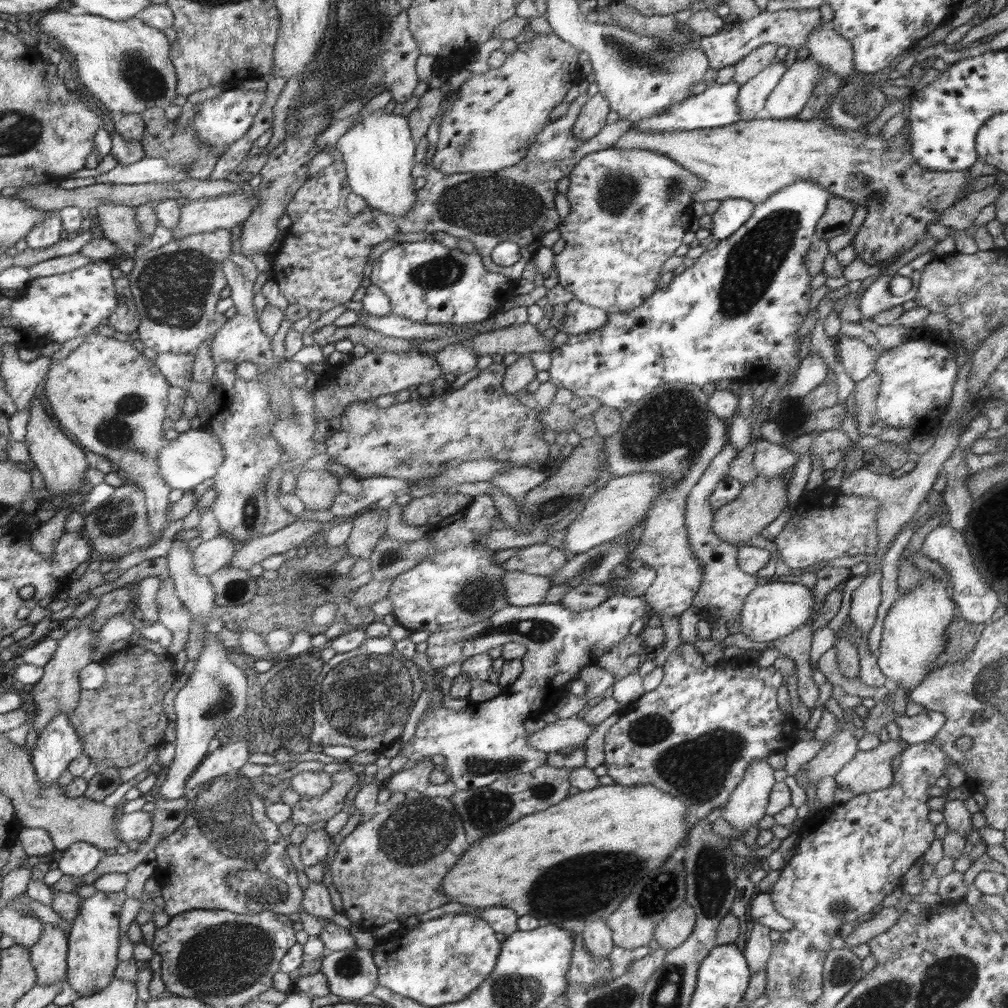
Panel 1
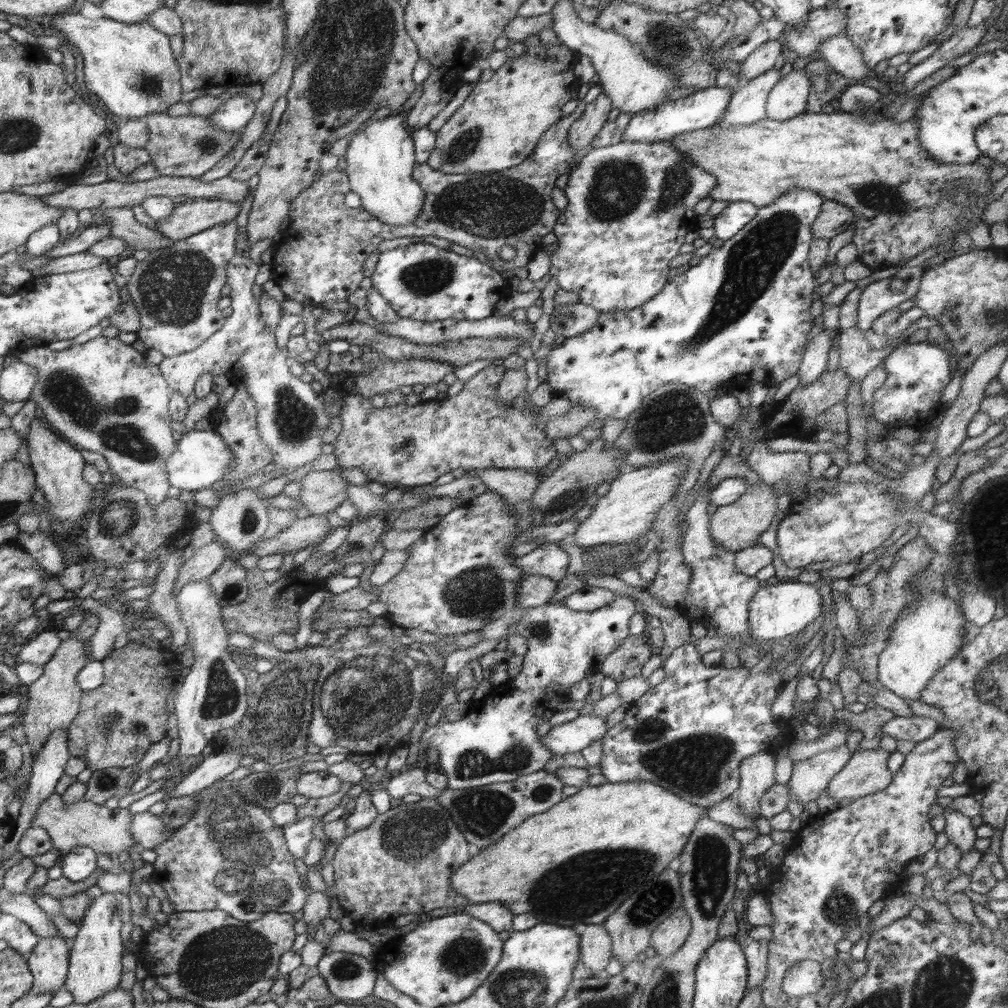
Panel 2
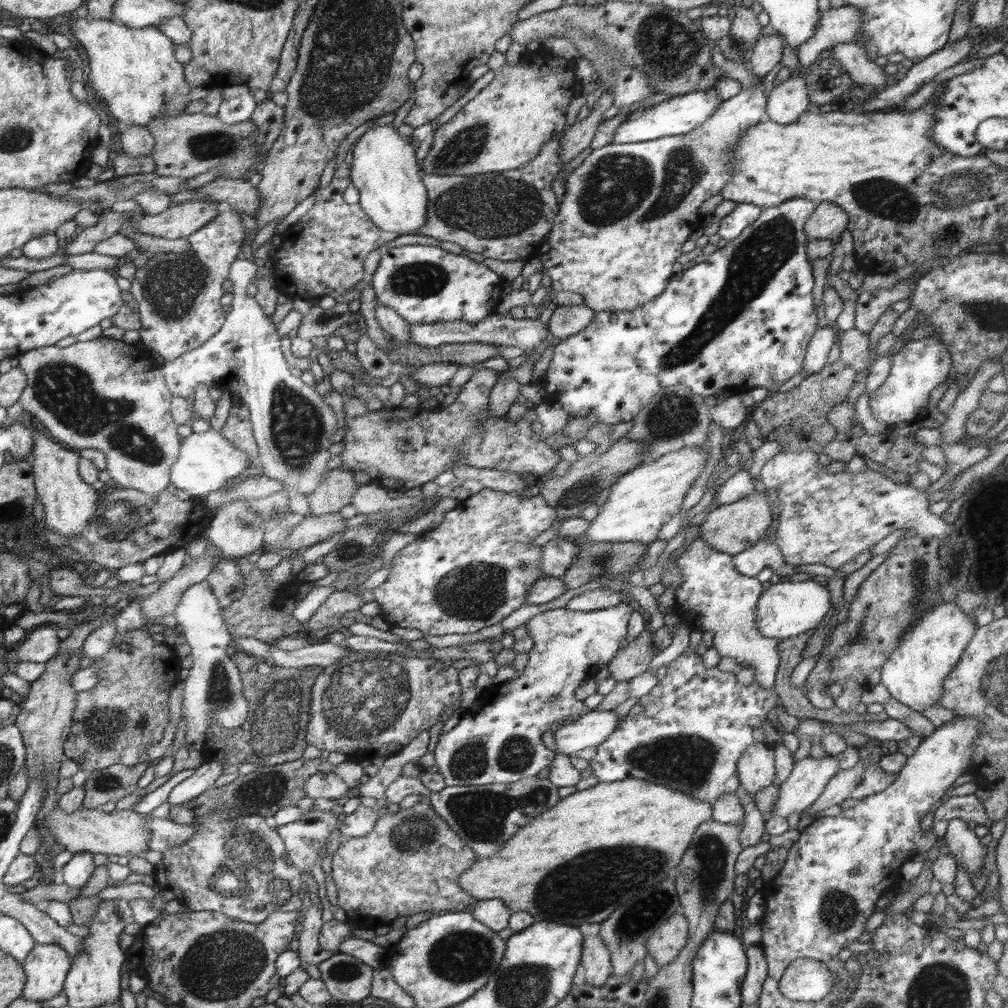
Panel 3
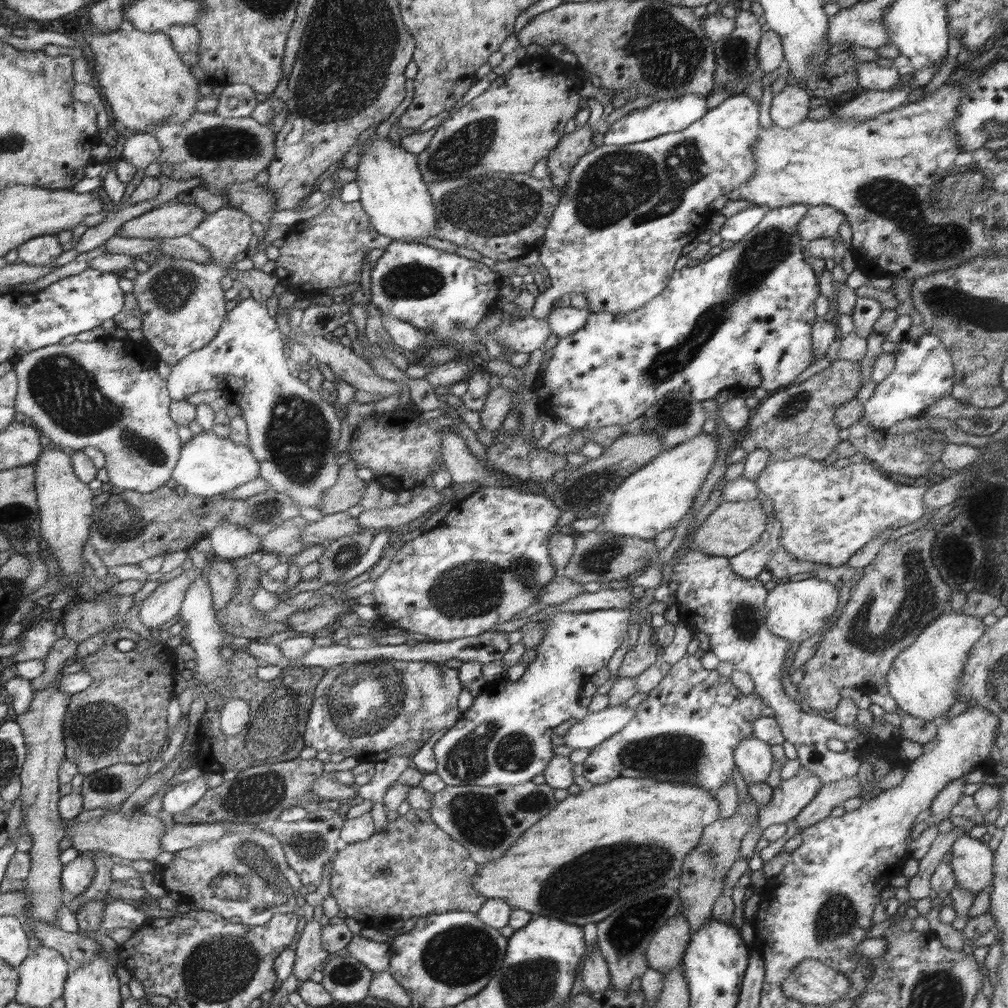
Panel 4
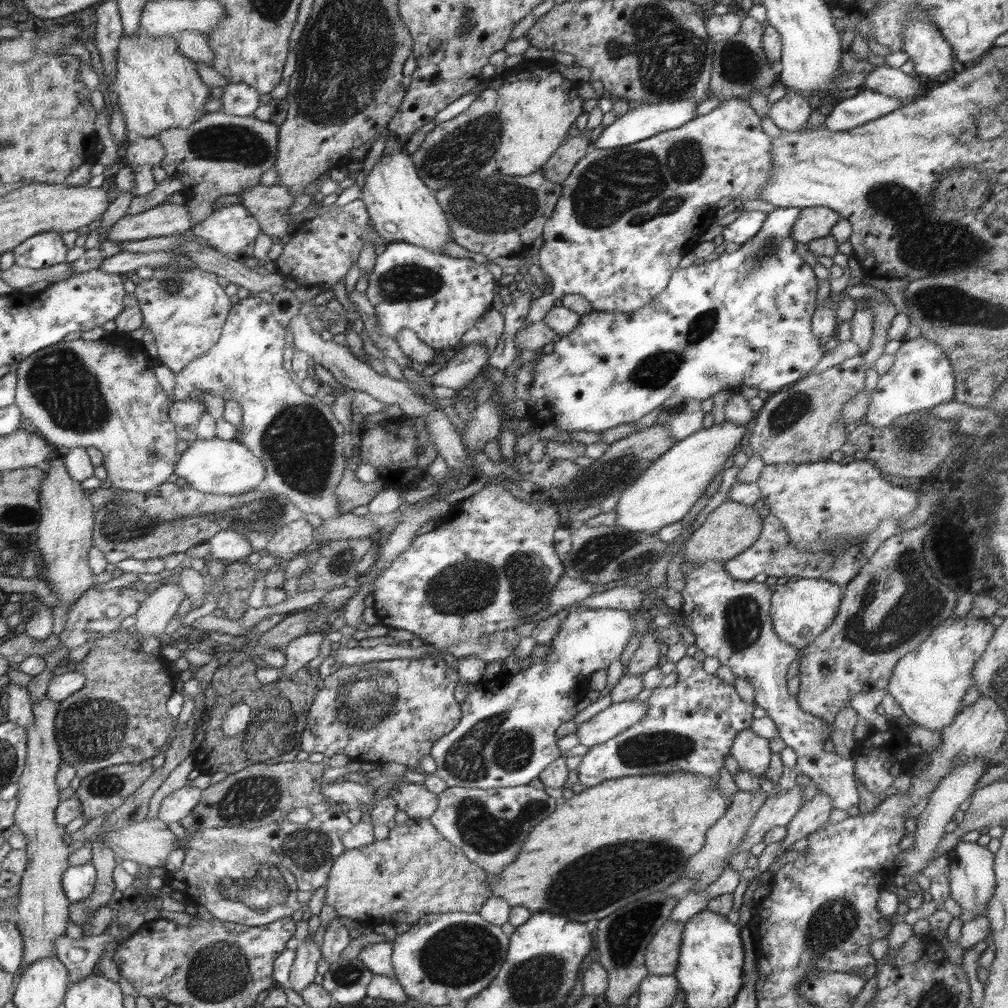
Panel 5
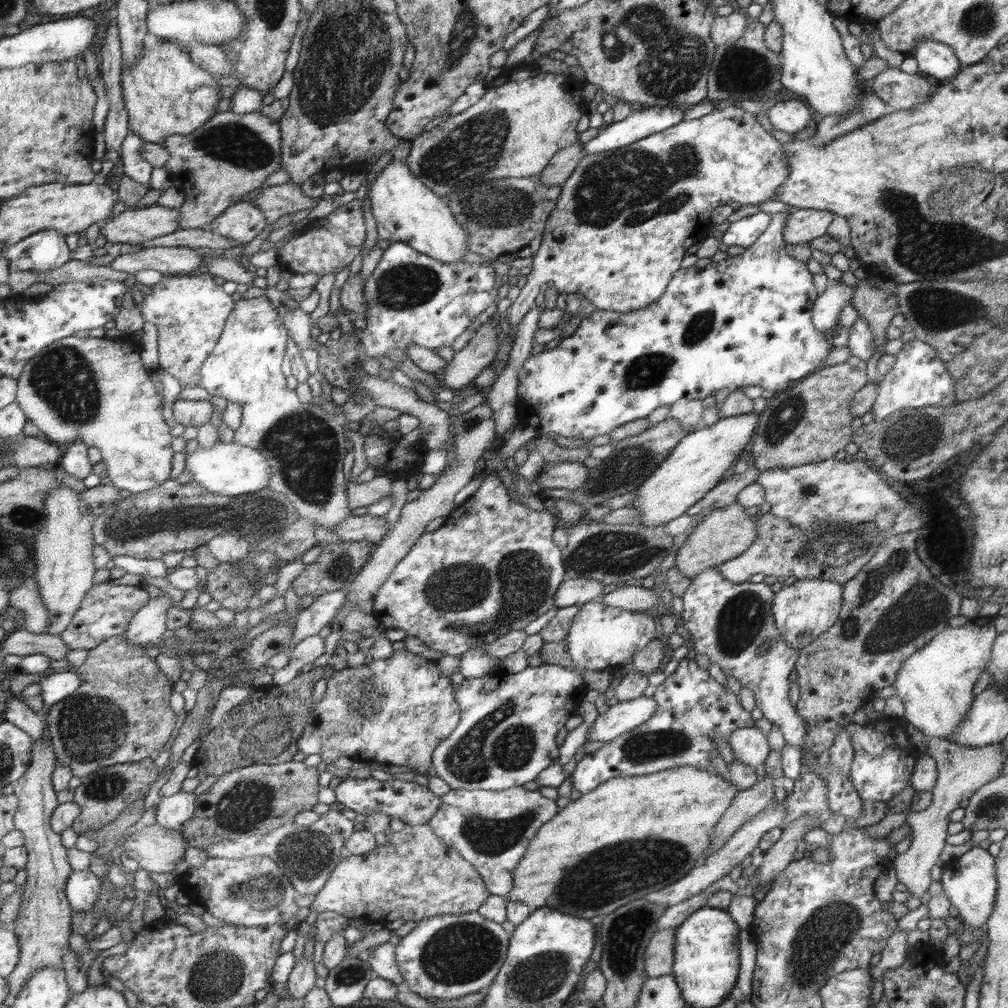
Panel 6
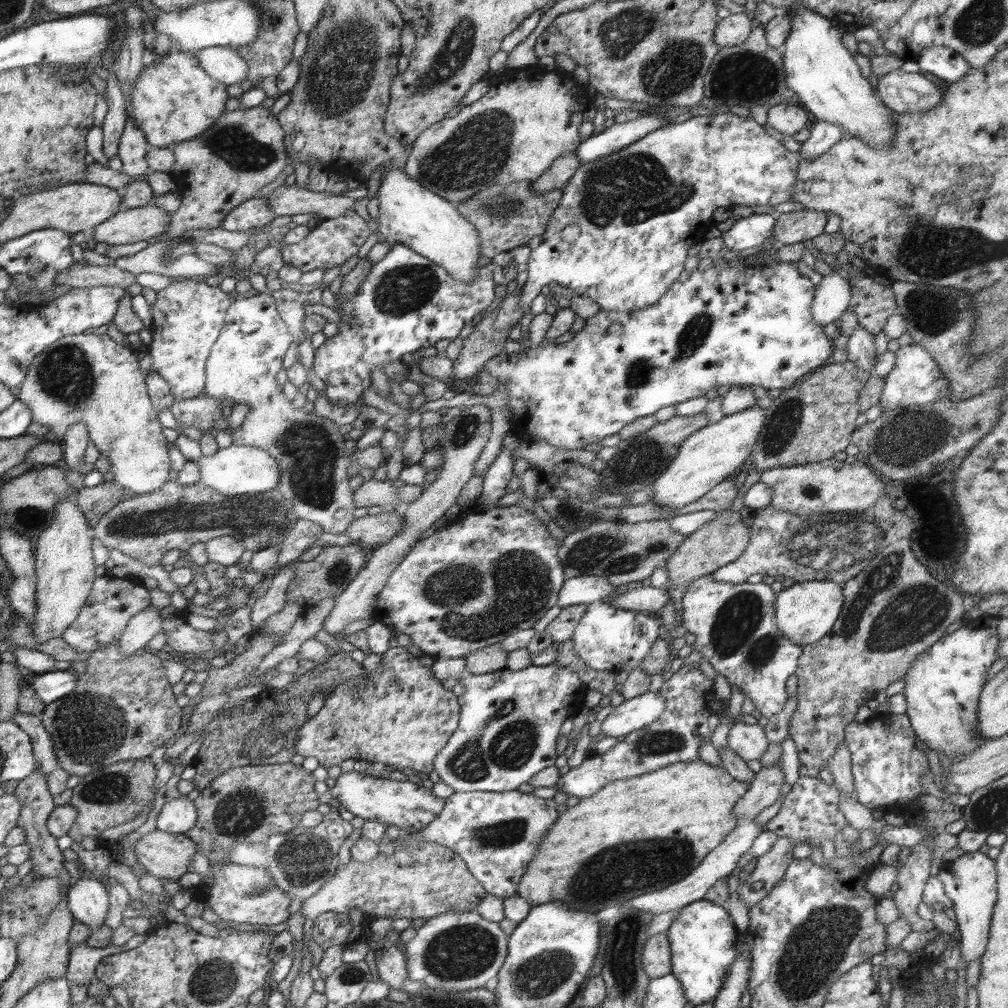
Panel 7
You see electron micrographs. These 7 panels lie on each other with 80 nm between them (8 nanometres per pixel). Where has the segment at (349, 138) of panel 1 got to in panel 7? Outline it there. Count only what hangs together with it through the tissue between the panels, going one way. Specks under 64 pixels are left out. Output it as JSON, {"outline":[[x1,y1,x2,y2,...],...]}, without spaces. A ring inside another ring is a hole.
{"outline":[[402,168,389,170,382,175,380,187,377,191,379,204,379,231,391,245,403,244,418,251,421,255,431,259,438,266,450,271,455,280,462,283,470,283,475,278,477,269,480,269,480,245,481,240,477,228,463,214,460,214,455,203,448,202,443,196,435,191,428,190,417,179,412,178]]}

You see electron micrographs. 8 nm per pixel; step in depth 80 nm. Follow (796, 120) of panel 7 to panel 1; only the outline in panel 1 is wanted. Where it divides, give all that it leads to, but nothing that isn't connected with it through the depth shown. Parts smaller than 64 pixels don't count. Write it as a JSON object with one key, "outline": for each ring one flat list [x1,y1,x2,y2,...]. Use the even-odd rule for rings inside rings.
{"outline":[[810,56,790,66,779,80,776,89,768,96,764,114,772,119,794,119,810,99,818,77,827,73,827,66]]}

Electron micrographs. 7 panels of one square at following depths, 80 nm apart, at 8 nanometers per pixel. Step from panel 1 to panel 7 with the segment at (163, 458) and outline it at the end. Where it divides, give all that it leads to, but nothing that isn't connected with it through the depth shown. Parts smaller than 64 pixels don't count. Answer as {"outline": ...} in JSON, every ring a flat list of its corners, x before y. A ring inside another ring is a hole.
{"outline":[[232,445,219,448,209,456,202,455,194,462,200,467,200,482,229,497,276,490,279,481,282,480,283,472,279,467,279,462,268,454,268,451,261,448]]}

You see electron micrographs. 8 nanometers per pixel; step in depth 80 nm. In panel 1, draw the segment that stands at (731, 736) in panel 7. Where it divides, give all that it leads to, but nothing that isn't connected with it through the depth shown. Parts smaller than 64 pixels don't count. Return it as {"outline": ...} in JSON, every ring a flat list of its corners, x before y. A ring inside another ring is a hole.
{"outline":[[766,759,752,762,744,778,722,806,720,818,724,818,740,834,758,827,759,820,766,816,766,806,776,783,774,768]]}

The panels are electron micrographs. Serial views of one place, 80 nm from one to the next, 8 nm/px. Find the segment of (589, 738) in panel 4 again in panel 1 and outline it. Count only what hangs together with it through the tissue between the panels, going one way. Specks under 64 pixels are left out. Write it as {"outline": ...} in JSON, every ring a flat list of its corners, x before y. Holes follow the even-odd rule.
{"outline":[[580,716,567,719,558,719,547,724,540,731,529,734,527,741,535,749,544,752,559,752,568,746,578,746,587,741,587,738,596,730]]}

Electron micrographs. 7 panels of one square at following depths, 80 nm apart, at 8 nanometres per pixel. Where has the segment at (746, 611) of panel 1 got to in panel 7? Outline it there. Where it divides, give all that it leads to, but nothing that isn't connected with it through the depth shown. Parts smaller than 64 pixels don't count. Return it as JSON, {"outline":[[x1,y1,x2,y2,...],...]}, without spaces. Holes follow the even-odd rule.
{"outline":[[830,581,800,582,783,588,776,597,775,615,781,634,801,647,824,638,840,616,844,602,842,585]]}

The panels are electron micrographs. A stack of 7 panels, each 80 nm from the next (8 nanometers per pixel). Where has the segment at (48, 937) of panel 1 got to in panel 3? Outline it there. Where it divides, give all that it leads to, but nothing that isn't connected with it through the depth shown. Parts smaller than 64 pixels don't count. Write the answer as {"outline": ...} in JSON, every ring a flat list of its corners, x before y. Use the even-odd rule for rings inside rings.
{"outline":[[36,944,22,963,27,982,22,997,34,1002,58,996,66,986,71,955,57,944]]}

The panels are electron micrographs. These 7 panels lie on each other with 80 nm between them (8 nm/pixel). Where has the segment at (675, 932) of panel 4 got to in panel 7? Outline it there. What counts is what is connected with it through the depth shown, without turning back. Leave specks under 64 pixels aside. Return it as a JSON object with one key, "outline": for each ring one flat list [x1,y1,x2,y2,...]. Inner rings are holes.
{"outline":[[667,932,646,939,642,949,641,961,644,972,651,979,671,973,671,952]]}

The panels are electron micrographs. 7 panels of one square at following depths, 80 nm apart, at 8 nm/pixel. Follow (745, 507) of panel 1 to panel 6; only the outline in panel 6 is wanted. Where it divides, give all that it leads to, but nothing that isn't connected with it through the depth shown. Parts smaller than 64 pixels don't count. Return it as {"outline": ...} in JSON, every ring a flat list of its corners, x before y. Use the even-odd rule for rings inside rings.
{"outline":[[740,503,716,508,710,511,700,523,695,526,681,548,677,551,674,567,686,578,694,579,704,570,718,567,719,564,728,562,740,556,754,542,756,538,755,515,748,515]]}

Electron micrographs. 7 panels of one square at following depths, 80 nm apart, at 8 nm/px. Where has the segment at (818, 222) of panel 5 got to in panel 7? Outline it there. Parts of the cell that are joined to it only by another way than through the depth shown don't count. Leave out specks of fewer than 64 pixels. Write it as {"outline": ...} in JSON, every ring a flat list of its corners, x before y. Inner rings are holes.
{"outline":[[806,208,800,211,776,215,773,238,779,245,808,242,820,233,828,220,828,213,811,211]]}

